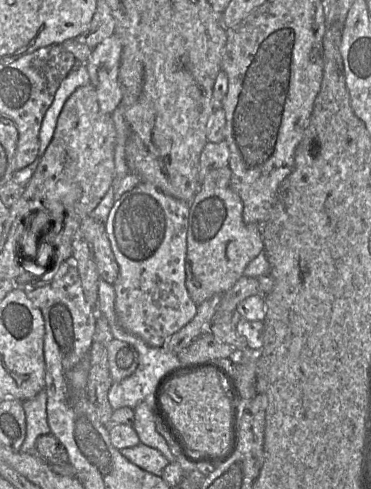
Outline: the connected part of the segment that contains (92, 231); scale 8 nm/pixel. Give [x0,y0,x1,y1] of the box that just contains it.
[81,216,119,285]

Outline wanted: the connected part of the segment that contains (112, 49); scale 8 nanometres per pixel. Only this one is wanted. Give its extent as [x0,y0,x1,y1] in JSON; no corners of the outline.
[86,34,122,116]

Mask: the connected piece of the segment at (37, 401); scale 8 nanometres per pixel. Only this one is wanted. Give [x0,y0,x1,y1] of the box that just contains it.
[20,389,51,453]

